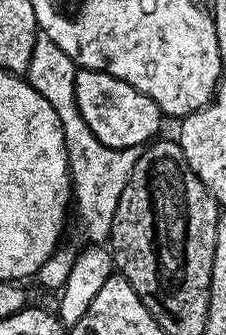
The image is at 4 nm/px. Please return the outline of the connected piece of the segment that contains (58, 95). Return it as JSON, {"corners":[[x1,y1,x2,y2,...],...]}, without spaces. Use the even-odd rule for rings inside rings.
{"corners":[[38,35,35,50,31,52,31,62,27,79,36,92,43,94,47,102,59,114,59,122,63,126,65,149,69,159,69,179,71,196,75,201,75,212,81,215,81,224,90,236,90,241,108,241,109,231,115,222,115,206,119,206,119,198,123,194,123,186,127,186,127,178,141,157,141,148,112,148,103,146,95,134,91,134,91,126,83,122,83,114,79,114,79,106,75,102,75,78,78,67,51,38]]}

